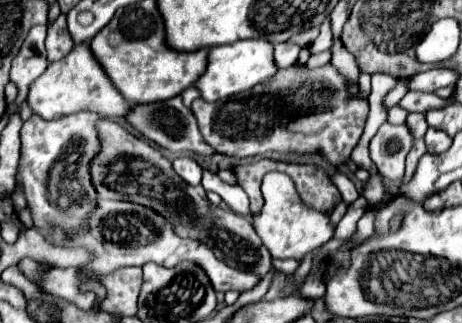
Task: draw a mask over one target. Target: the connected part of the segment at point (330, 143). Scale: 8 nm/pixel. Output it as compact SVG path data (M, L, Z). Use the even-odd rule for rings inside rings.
M296 61L288 69L278 69L272 79L228 101L204 103L204 99L196 99L192 113L196 115L204 141L212 145L216 153L240 159L268 151L318 153L330 165L338 167L348 163L364 131L368 101L358 97L358 87L346 83L332 63L310 69Z

